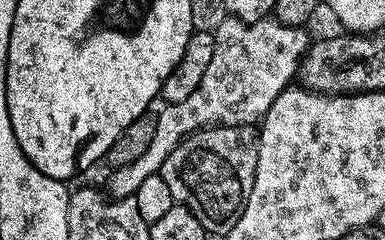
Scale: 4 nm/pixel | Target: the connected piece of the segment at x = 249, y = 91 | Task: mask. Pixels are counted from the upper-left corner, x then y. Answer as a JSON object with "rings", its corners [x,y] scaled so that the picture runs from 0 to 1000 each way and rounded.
{"rings":[[[587,67],[556,125],[556,229],[545,242],[545,279],[535,279],[535,313],[525,313],[525,346],[514,346],[512,371],[473,413],[473,429],[429,433],[426,458],[413,458],[390,617],[361,663],[348,663],[348,679],[327,679],[327,696],[278,725],[278,817],[291,829],[351,821],[358,779],[369,779],[369,746],[416,721],[442,629],[496,554],[564,521],[655,529],[644,521],[683,508],[712,413],[722,413],[727,383],[751,367],[771,317],[779,254],[805,183],[800,129],[790,113],[753,113],[704,67],[649,92]]]}

